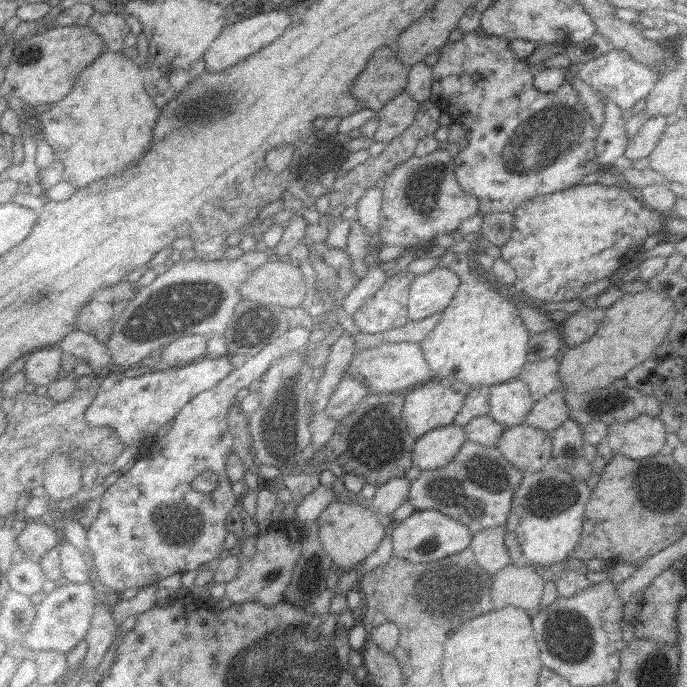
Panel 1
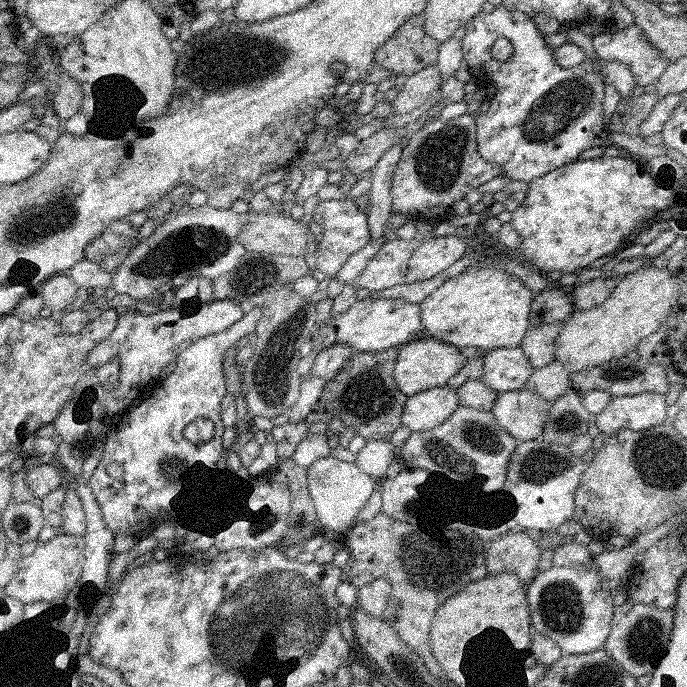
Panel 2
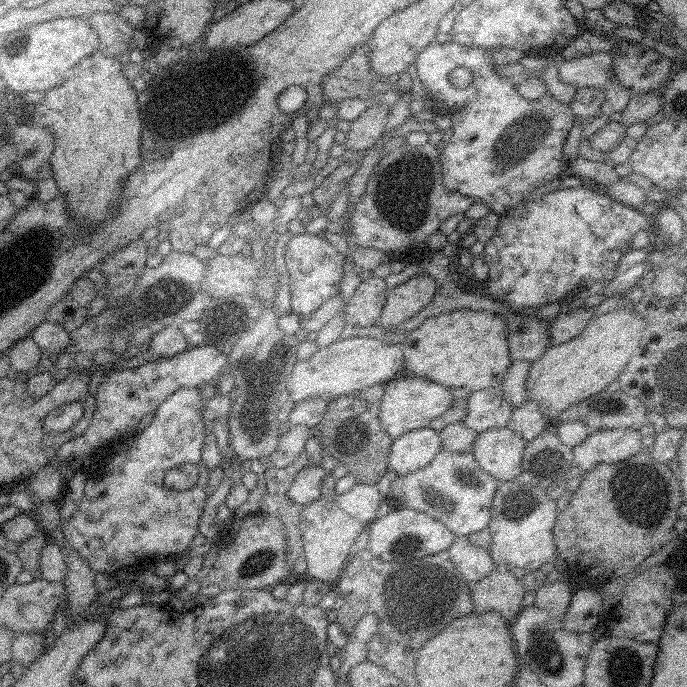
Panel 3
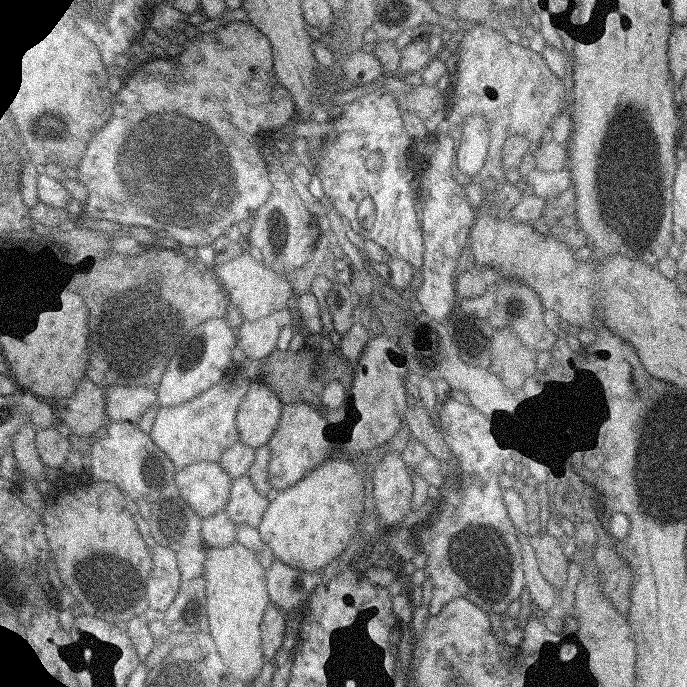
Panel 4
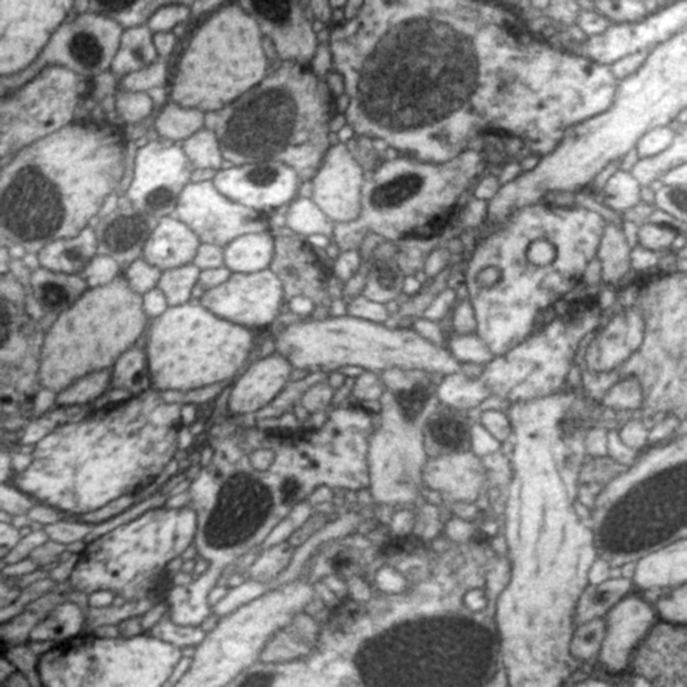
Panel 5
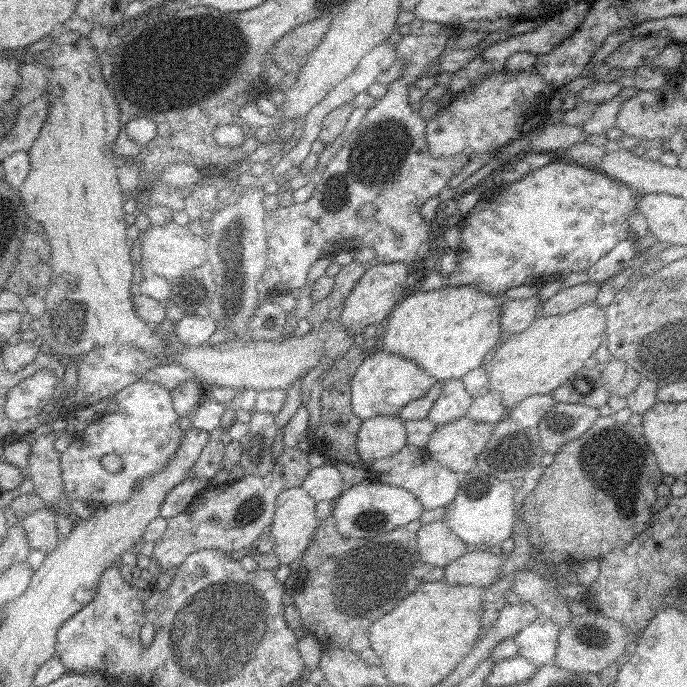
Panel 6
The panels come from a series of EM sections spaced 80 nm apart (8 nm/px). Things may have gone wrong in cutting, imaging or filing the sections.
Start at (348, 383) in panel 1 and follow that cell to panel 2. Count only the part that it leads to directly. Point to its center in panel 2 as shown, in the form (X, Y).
(328, 362)

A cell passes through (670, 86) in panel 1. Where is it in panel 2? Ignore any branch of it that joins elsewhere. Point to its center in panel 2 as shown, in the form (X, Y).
(678, 76)

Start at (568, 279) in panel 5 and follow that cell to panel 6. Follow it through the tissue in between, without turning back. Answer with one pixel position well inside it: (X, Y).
(145, 434)

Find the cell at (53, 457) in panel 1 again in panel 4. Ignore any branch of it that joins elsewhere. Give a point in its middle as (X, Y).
(426, 100)

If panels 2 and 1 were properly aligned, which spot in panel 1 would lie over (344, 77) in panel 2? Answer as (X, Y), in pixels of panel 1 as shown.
(316, 112)

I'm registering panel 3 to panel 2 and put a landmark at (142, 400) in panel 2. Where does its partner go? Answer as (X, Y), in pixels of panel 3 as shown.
(117, 452)

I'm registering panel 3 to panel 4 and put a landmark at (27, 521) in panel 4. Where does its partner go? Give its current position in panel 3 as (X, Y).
(635, 593)

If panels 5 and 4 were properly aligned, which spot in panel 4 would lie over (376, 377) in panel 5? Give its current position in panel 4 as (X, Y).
(415, 369)

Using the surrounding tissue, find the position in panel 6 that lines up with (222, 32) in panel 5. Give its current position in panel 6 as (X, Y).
(431, 665)

